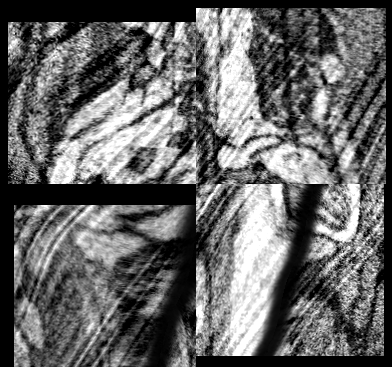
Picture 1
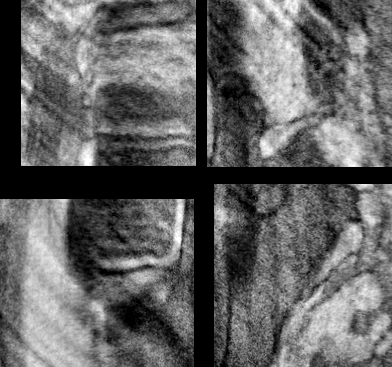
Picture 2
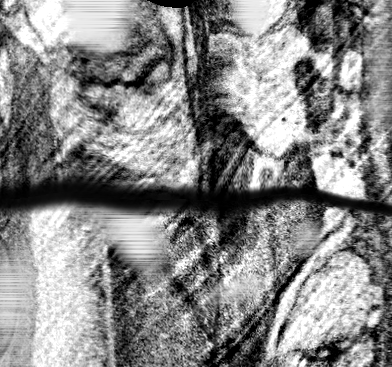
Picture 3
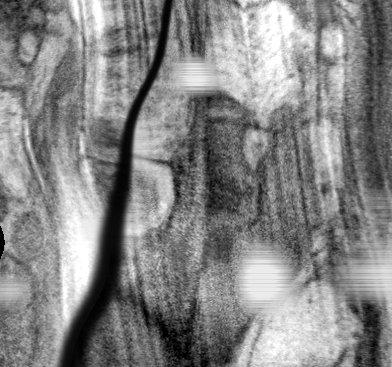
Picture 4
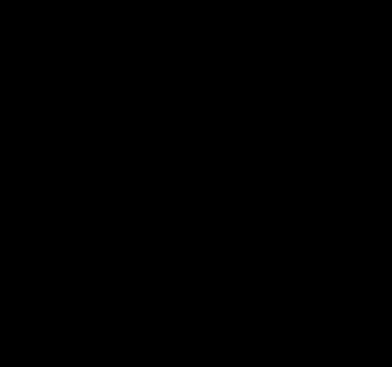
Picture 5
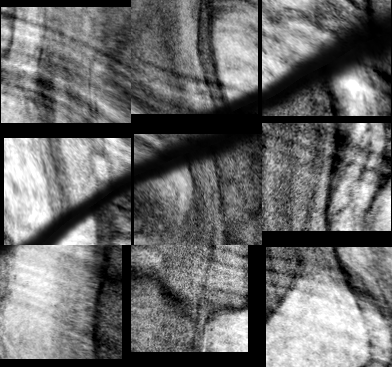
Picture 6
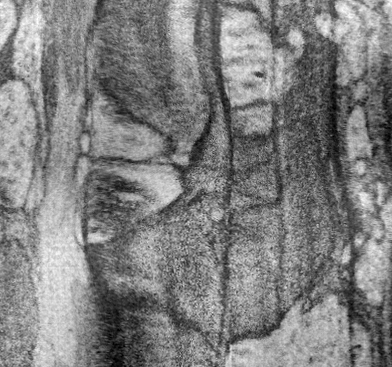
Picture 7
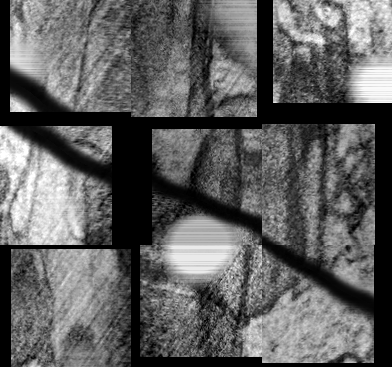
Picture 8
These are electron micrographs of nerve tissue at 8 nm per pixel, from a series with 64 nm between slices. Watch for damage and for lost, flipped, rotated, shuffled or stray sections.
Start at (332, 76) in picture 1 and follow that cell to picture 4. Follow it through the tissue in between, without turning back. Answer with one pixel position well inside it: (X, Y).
(333, 39)

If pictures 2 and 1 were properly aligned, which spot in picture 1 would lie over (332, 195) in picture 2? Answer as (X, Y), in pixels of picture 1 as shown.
(127, 39)

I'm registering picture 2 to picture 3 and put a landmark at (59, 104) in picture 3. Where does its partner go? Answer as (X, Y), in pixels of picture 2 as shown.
(87, 58)

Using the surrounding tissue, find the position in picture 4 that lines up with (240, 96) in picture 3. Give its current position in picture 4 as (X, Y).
(231, 71)

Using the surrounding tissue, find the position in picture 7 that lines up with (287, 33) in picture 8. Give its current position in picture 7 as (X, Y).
(287, 38)

